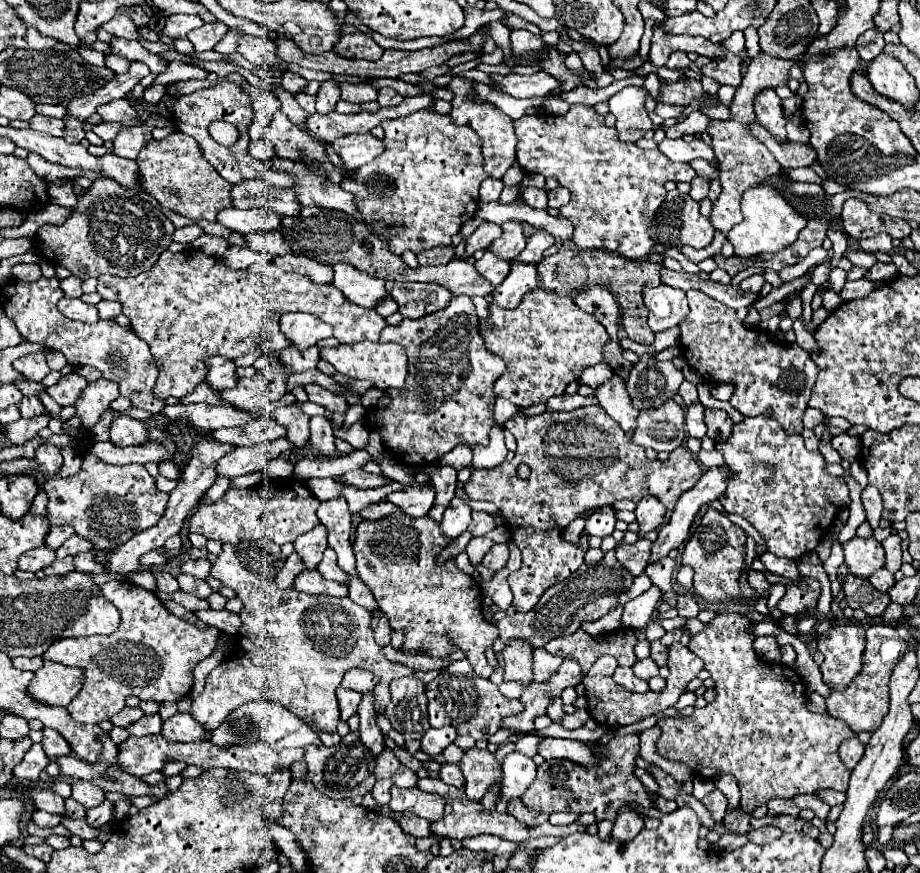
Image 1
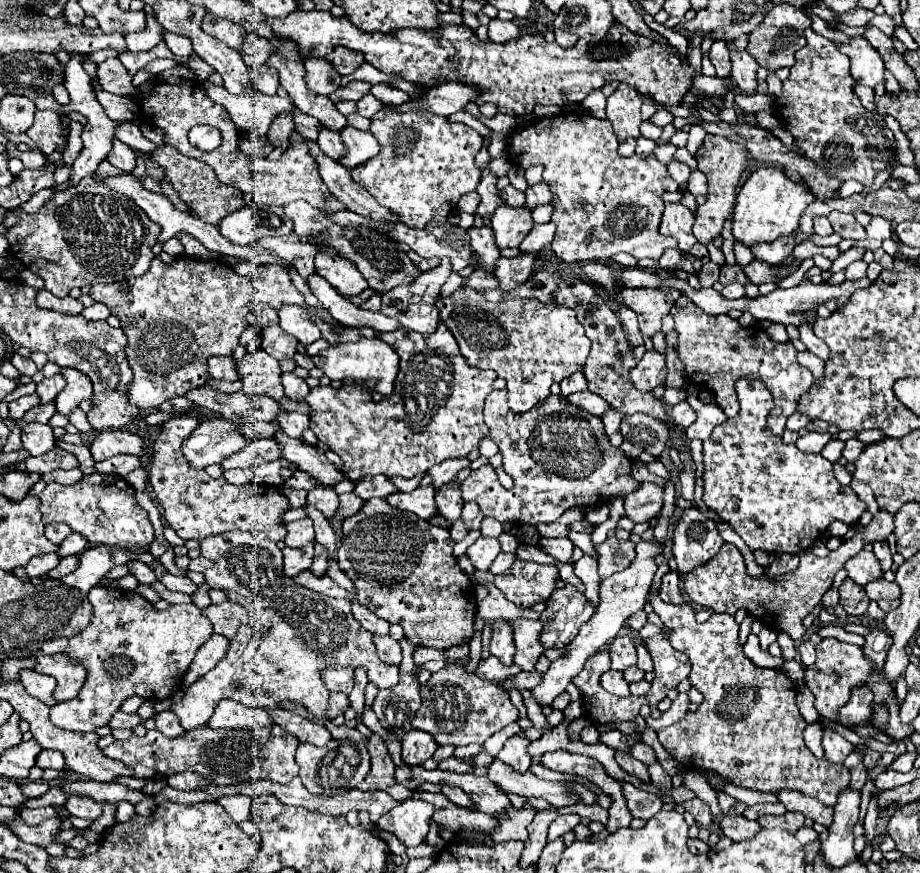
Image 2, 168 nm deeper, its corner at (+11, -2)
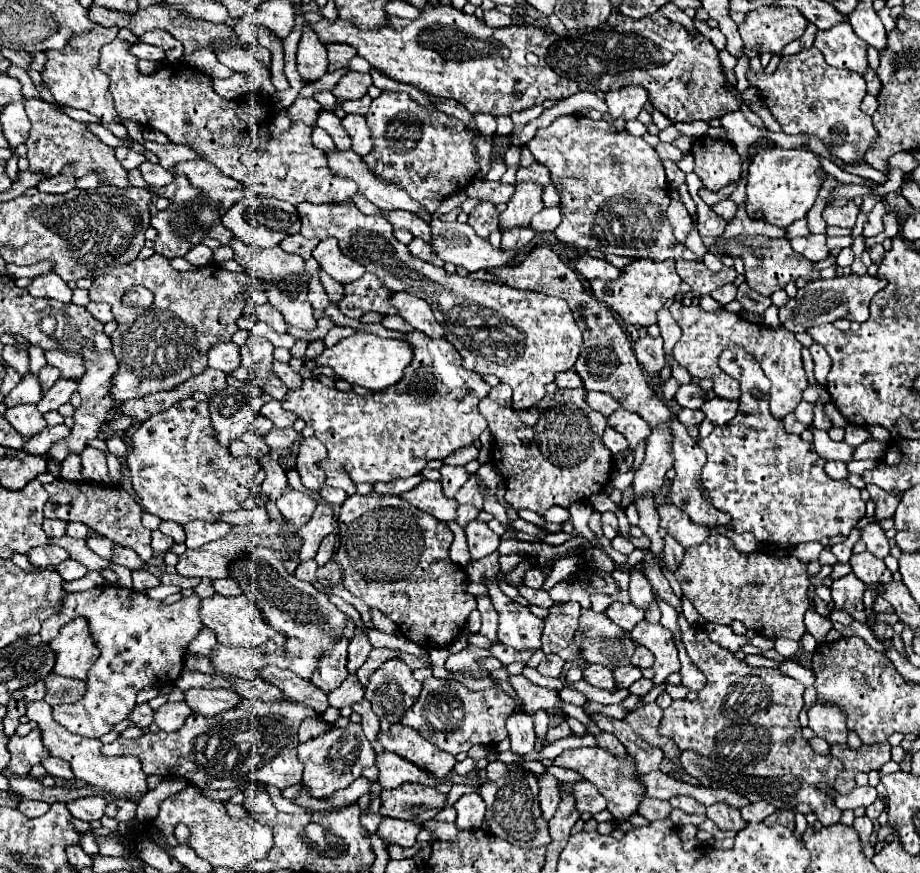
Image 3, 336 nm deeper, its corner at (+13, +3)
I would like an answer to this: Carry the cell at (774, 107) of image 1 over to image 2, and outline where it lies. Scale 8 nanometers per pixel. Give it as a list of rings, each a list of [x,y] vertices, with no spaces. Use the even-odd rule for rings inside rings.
[[[728,42],[730,48],[730,60],[732,60],[732,80],[746,92],[746,94],[754,94],[756,88],[756,70],[758,64],[756,60],[746,52],[746,50],[736,50],[734,42]]]

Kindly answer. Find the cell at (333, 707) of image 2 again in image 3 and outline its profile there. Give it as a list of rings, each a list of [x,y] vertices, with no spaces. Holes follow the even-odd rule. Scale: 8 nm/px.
[[[264,667],[264,675],[262,675],[268,683],[280,687],[290,699],[304,703],[308,707],[312,707],[318,713],[324,713],[328,709],[328,695],[316,687],[310,681],[300,679],[298,675],[294,675],[288,669],[280,669],[280,667]]]

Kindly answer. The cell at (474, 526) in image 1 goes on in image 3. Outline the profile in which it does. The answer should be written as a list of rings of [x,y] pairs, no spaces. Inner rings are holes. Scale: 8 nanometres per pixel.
[[[470,475],[470,479],[462,485],[462,489],[456,493],[456,501],[460,505],[474,505],[482,509],[482,495],[480,495],[480,483],[482,479],[478,475]]]

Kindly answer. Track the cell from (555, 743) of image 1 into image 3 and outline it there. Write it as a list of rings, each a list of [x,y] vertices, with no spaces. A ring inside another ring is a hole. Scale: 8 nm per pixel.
[[[582,747],[582,749],[566,749],[566,751],[562,751],[554,759],[554,765],[578,771],[584,779],[588,779],[590,783],[594,783],[596,789],[608,801],[608,811],[618,821],[628,819],[630,815],[634,815],[636,809],[638,809],[638,803],[644,797],[644,785],[636,781],[638,773],[634,769],[632,757],[628,757],[628,759],[616,759],[608,751],[604,751],[602,747]]]

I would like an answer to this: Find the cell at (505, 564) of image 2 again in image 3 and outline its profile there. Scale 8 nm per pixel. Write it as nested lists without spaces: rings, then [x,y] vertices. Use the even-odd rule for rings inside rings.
[[[500,555],[498,557],[498,561],[500,561],[500,569],[502,571],[512,571],[512,567],[516,567],[518,563],[522,563],[524,559],[528,559],[528,557],[522,557],[522,555]]]

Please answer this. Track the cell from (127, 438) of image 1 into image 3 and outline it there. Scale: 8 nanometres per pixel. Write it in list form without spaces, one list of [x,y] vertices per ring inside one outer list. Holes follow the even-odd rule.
[[[94,447],[82,451],[82,477],[86,481],[96,481],[99,485],[114,485],[109,476],[106,453]]]

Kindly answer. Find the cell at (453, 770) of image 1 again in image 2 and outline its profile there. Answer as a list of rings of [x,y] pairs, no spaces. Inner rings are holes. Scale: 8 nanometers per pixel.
[[[442,786],[442,794],[456,806],[460,808],[470,808],[474,810],[474,802],[466,796],[466,792],[462,792],[460,788],[454,788],[454,786]]]

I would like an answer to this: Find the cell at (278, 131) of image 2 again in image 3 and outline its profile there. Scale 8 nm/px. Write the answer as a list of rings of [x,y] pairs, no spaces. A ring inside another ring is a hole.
[[[298,97],[294,101],[294,105],[290,105],[286,109],[290,121],[302,121],[302,123],[308,123],[308,125],[314,125],[316,123],[316,111],[322,111],[324,107],[318,105],[318,101],[314,97]]]

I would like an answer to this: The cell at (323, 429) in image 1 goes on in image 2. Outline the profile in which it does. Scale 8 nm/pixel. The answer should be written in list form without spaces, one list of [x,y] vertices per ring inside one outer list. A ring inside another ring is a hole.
[[[282,412],[276,416],[276,422],[280,424],[282,432],[286,432],[286,436],[290,438],[300,438],[302,432],[310,426],[310,418],[300,412]]]

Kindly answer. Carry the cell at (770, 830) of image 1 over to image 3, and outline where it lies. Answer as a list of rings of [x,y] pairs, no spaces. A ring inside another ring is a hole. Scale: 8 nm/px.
[[[716,803],[708,807],[708,819],[712,819],[720,829],[724,831],[740,831],[746,827],[746,821],[742,819],[740,811],[734,807],[728,807],[724,803]]]

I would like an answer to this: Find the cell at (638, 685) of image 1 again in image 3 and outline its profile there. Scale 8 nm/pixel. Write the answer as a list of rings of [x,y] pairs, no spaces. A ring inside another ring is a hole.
[[[588,665],[588,669],[584,669],[584,681],[588,681],[594,687],[608,689],[612,693],[616,691],[616,679],[612,671],[604,665]]]

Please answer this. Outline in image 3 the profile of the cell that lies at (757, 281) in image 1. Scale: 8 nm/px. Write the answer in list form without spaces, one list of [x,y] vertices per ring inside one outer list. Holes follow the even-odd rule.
[[[728,283],[728,285],[724,285],[724,287],[716,289],[716,291],[712,291],[712,297],[714,297],[718,303],[726,305],[726,303],[734,301],[734,297],[736,297],[736,291],[738,291],[738,287],[736,287],[734,283]]]

